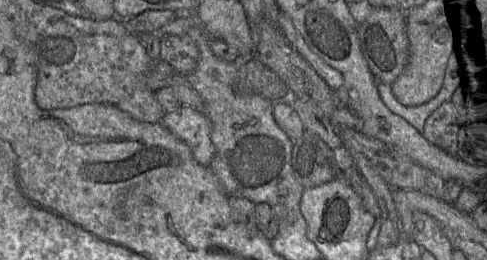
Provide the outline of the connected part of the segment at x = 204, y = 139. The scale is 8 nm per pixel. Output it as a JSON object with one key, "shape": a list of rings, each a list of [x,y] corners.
{"shape":[[[186,105],[170,113],[164,113],[161,124],[184,141],[191,149],[196,161],[209,166],[215,156],[211,140],[211,122],[201,109]]]}

